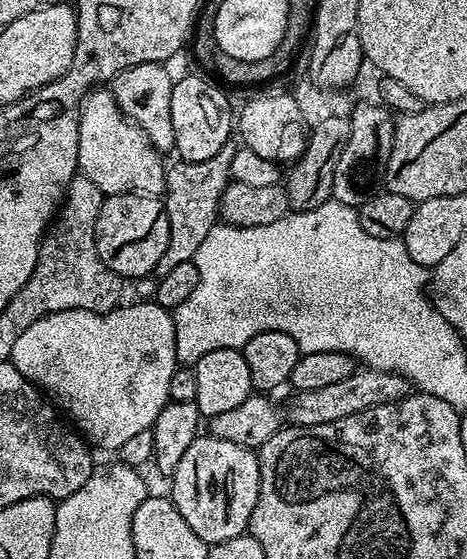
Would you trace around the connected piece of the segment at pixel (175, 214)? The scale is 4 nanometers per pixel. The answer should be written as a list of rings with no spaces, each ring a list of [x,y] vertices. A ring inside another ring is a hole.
[[[231,141],[225,143],[208,161],[171,162],[166,169],[166,190],[164,202],[168,213],[169,241],[160,261],[157,262],[155,274],[161,278],[177,265],[193,260],[201,242],[208,237],[213,227],[220,219],[220,201],[224,189],[232,181],[232,157],[236,157],[239,144]]]

